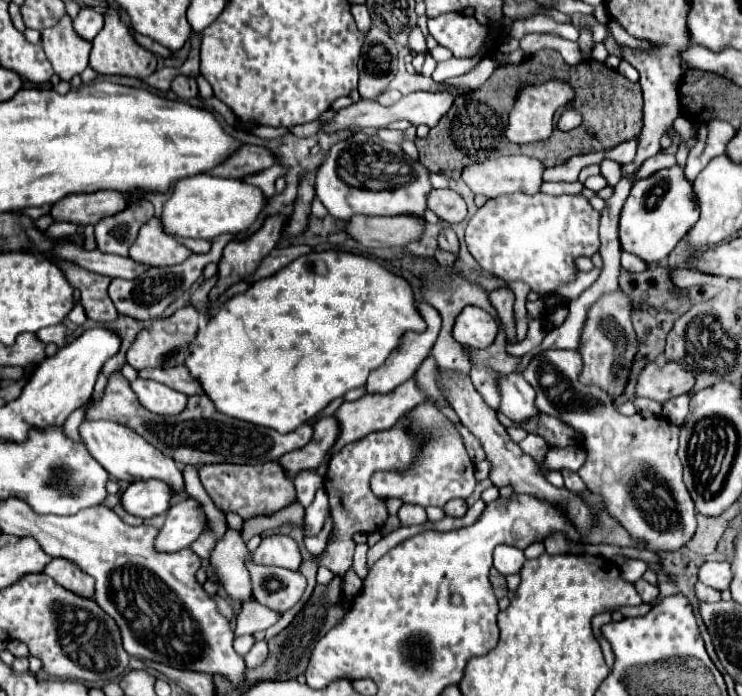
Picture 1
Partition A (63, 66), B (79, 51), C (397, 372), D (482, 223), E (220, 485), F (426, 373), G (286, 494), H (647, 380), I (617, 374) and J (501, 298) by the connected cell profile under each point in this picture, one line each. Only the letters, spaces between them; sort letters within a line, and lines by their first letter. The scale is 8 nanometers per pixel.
A B
C
D
E G
F
H
I
J

